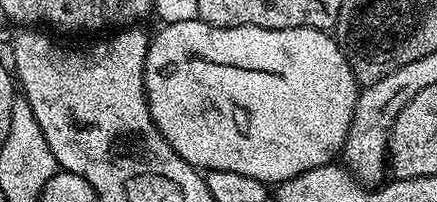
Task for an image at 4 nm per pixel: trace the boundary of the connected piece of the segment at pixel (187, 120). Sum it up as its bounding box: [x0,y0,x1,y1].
[144,18,358,184]

